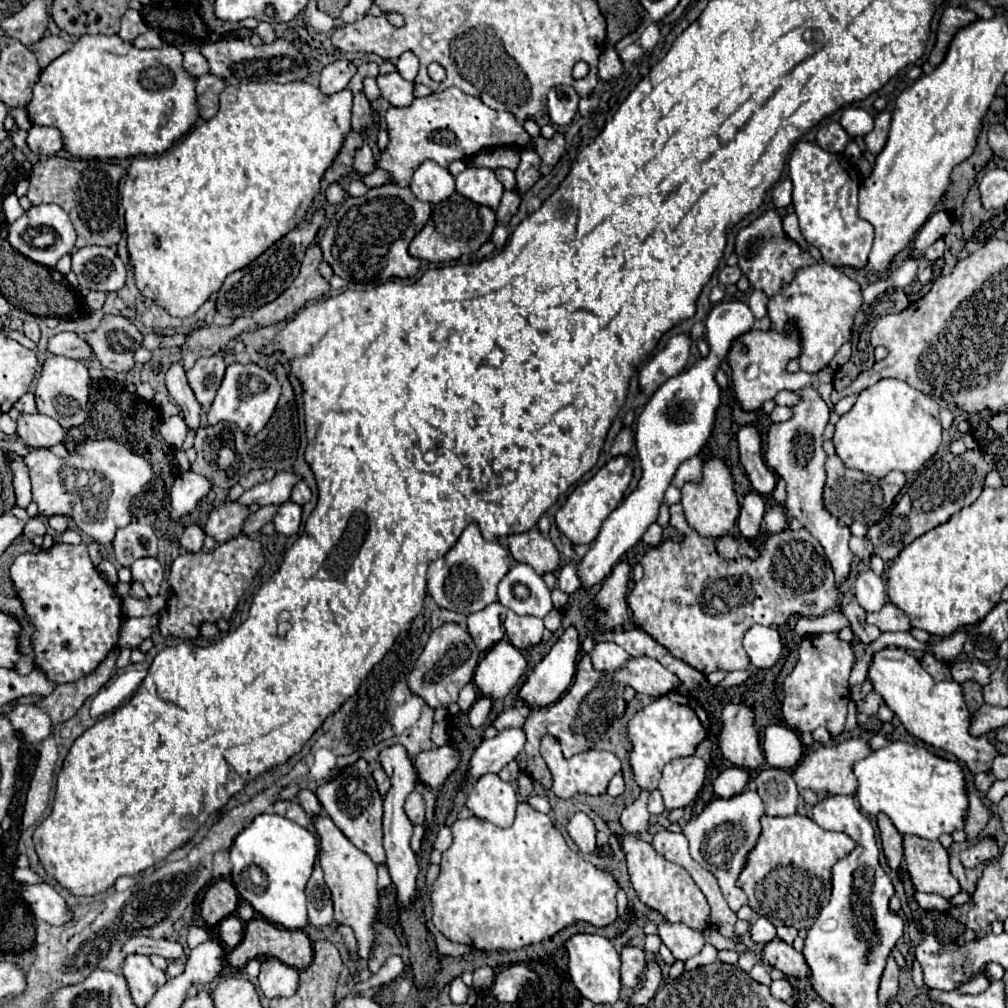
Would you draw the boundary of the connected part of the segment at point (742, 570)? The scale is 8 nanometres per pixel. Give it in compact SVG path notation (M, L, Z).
M680 504L670 506L670 524L684 534L684 540L682 542L664 540L658 546L652 546L644 552L642 568L644 570L648 568L648 572L644 572L642 580L636 582L634 588L628 592L628 608L632 612L634 624L638 624L640 630L650 634L672 656L700 670L702 674L710 674L720 668L722 670L748 668L750 664L746 662L744 648L740 644L744 632L754 624L782 626L792 614L816 618L828 610L842 610L842 614L846 614L846 618L850 620L854 632L860 636L862 644L872 644L880 636L880 630L876 626L868 626L864 622L864 608L856 602L856 596L852 592L840 590L834 578L832 564L828 562L826 554L822 554L824 552L822 544L806 528L800 528L798 532L786 528L782 532L768 534L758 556L752 560L748 556L728 560L718 554L714 538L694 534L696 530L686 522Z

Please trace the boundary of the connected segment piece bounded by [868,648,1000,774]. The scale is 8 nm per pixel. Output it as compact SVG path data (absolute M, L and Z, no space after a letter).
M886 648L878 652L870 666L868 678L874 684L874 692L884 698L884 704L892 708L892 712L900 718L900 722L912 736L932 746L934 750L944 750L948 756L954 756L954 760L964 764L972 774L990 772L992 760L1000 754L998 746L988 734L972 736L968 732L972 716L968 712L964 692L958 682L934 680L920 666L918 658L902 648Z

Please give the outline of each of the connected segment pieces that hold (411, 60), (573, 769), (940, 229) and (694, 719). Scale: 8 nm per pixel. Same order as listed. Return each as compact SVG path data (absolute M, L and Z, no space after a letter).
M404 52L398 62L396 62L396 68L400 72L400 76L404 80L414 80L416 78L416 72L418 72L418 58L412 54L412 52Z
M546 736L542 740L542 746L540 746L540 752L552 772L552 792L558 796L558 798L572 798L574 794L604 794L606 792L606 786L608 782L612 780L612 776L616 774L616 766L614 766L614 754L610 752L604 752L604 750L586 750L586 752L580 752L572 758L564 758L562 756L562 750L558 746L558 742L550 736Z
M944 210L934 212L934 214L930 216L930 220L928 220L928 222L922 226L922 230L918 232L918 236L916 236L914 244L912 244L912 256L914 256L914 258L922 258L924 252L926 252L926 248L928 248L932 242L936 242L936 240L940 240L942 236L948 234L950 226L952 226L952 218L950 218L948 212L944 212Z
M670 690L638 710L626 724L626 738L632 744L630 766L634 770L634 780L642 790L654 792L660 772L668 760L678 756L692 756L696 746L708 736L710 716L698 704L698 700L688 698L676 690Z

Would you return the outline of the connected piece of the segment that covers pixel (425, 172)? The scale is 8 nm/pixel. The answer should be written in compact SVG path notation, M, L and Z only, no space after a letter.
M426 160L414 172L410 190L418 200L438 204L446 200L450 194L454 194L456 186L452 174L446 168L440 168L434 160Z

